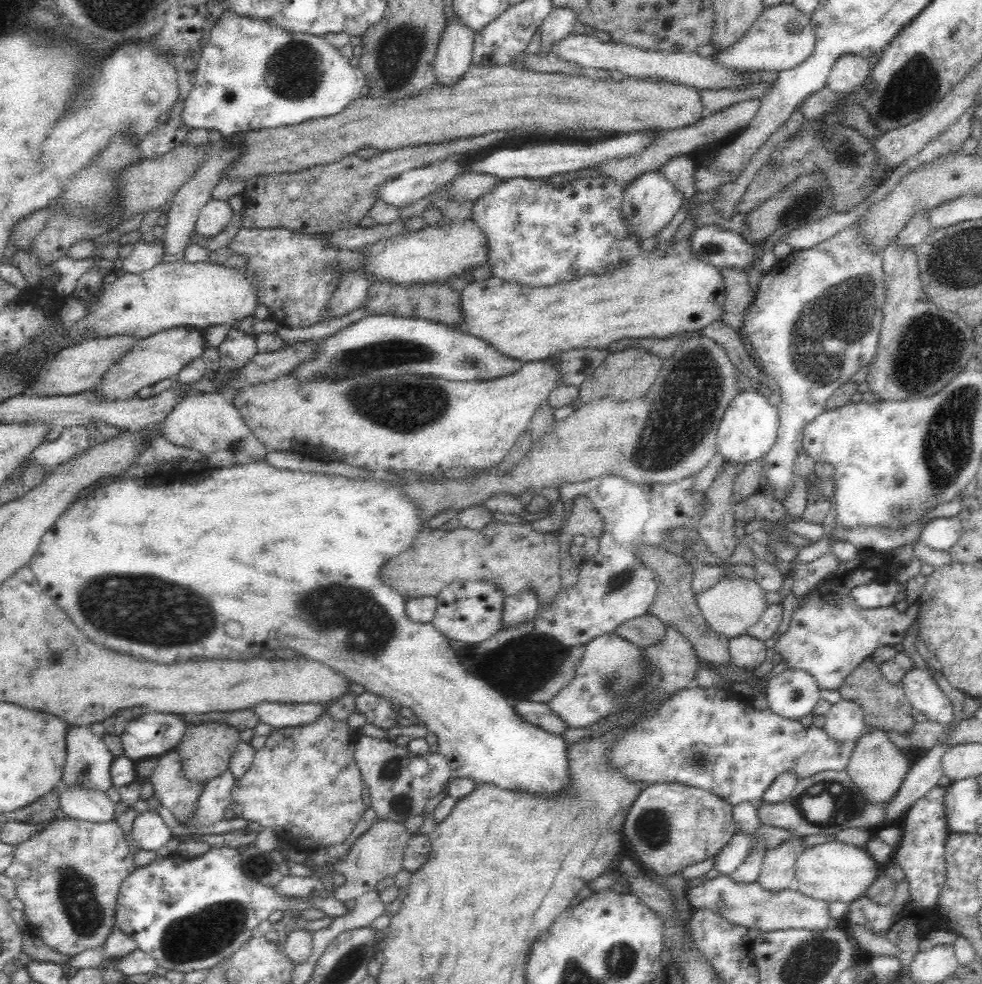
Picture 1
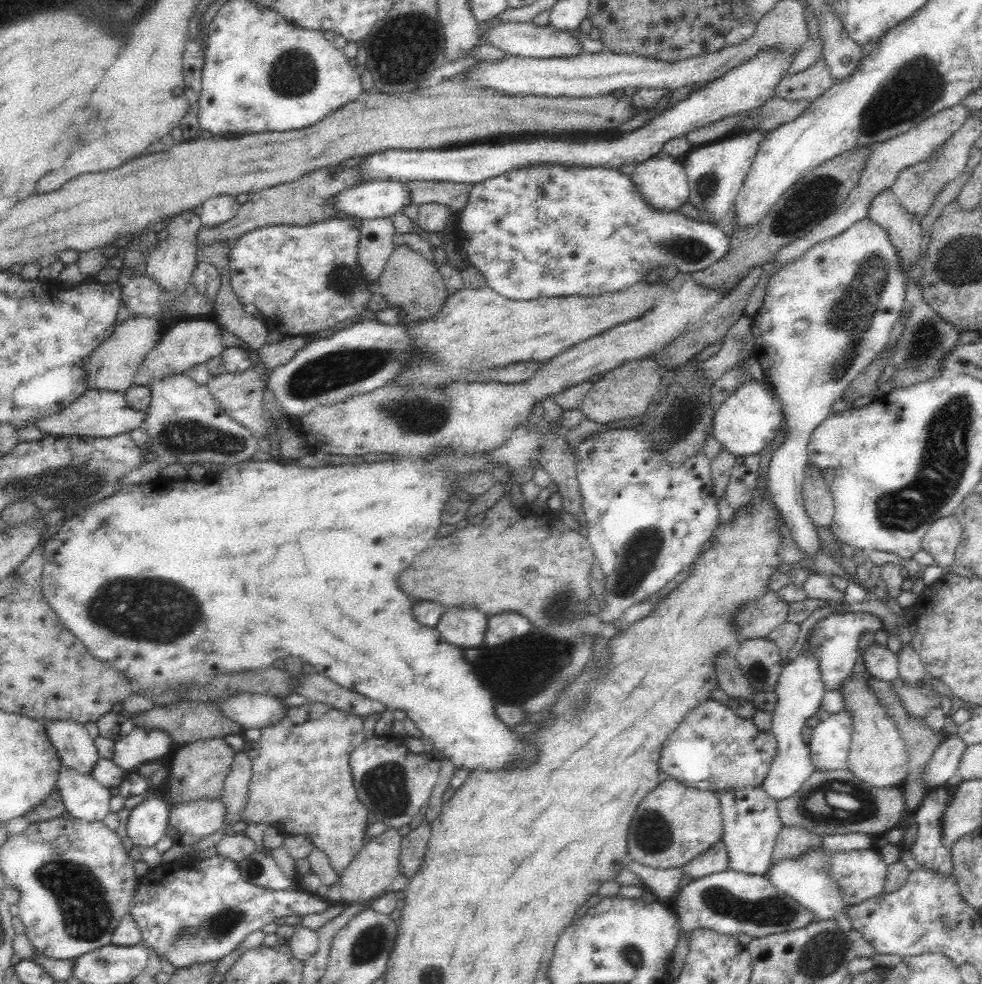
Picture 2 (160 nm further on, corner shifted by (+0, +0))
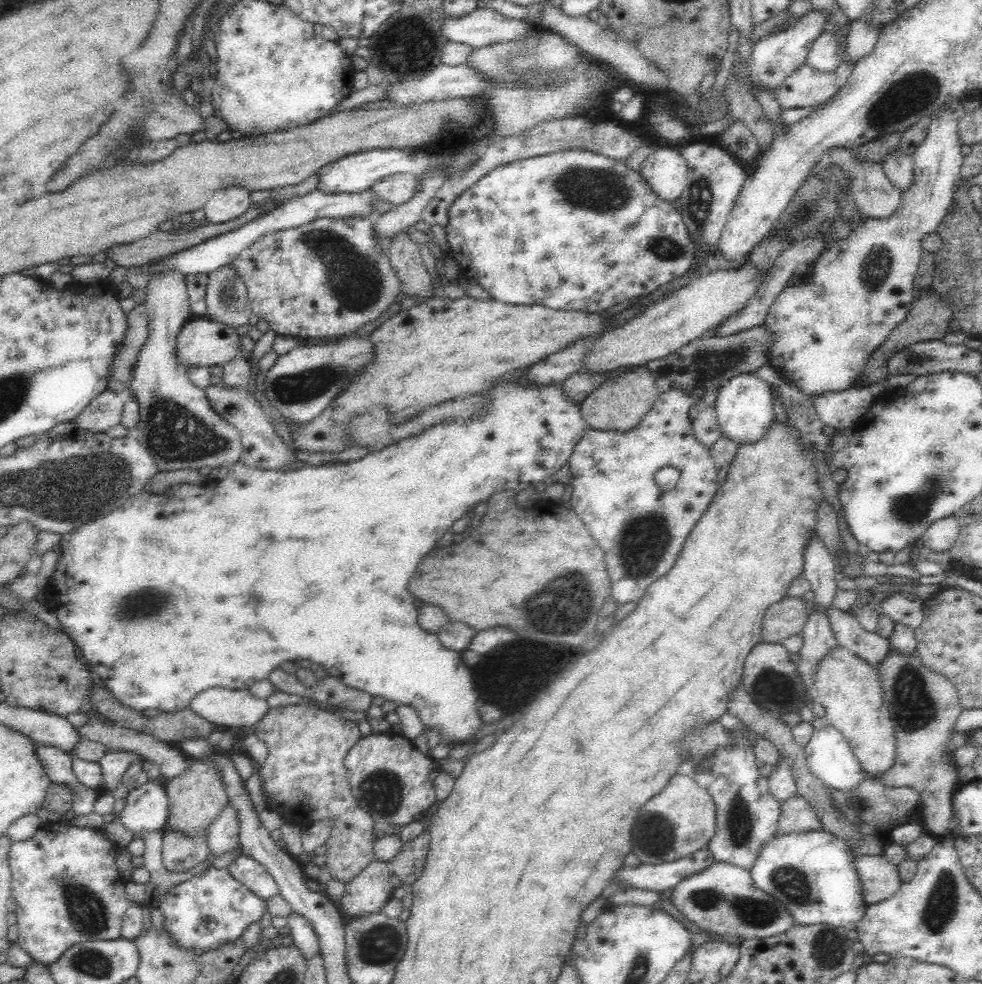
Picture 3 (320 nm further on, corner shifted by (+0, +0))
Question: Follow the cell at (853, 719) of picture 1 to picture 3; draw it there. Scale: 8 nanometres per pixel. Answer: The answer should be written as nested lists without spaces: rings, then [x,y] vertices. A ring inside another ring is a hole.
[[[830,725],[813,732],[810,741],[805,746],[805,751],[808,768],[829,789],[851,791],[863,780],[869,778],[869,774],[863,772],[863,768],[857,761],[846,737],[838,729]]]

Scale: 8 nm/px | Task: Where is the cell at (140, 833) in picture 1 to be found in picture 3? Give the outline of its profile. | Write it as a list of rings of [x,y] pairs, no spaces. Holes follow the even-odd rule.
[[[148,781],[129,790],[121,812],[121,823],[133,833],[163,830],[170,801],[163,781]]]

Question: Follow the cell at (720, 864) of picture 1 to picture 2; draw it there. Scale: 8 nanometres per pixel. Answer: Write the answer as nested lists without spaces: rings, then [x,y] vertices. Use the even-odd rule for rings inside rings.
[[[716,842],[706,852],[702,852],[698,856],[684,862],[682,869],[682,878],[687,880],[702,878],[714,872],[722,872],[728,866],[728,851],[722,842]]]

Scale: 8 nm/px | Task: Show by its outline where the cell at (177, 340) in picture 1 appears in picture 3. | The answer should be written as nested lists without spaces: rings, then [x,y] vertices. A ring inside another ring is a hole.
[[[205,315],[194,317],[180,329],[177,336],[176,355],[180,359],[180,363],[187,367],[196,365],[224,366],[240,356],[240,338],[235,327],[212,320]]]

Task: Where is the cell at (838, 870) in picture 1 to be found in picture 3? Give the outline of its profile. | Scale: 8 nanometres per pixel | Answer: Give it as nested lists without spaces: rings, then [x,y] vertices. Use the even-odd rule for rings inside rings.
[[[884,854],[855,857],[855,867],[861,880],[866,904],[876,904],[895,895],[904,883],[896,864]]]

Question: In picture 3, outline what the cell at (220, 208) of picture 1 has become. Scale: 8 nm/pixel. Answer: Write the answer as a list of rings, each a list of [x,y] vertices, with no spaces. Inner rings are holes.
[[[239,184],[216,190],[203,206],[206,211],[206,221],[219,224],[243,216],[254,204],[250,198],[251,192],[252,190]]]

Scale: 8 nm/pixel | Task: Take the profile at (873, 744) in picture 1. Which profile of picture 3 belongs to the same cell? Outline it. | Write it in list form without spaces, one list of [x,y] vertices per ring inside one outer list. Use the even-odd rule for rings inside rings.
[[[834,646],[820,662],[816,664],[814,672],[814,688],[817,698],[814,702],[824,707],[828,724],[840,731],[849,742],[857,761],[863,768],[863,772],[870,775],[886,772],[892,766],[892,760],[896,758],[896,737],[893,724],[884,703],[880,677],[876,666],[872,666],[866,659],[860,658],[855,652],[850,652],[842,646]]]

